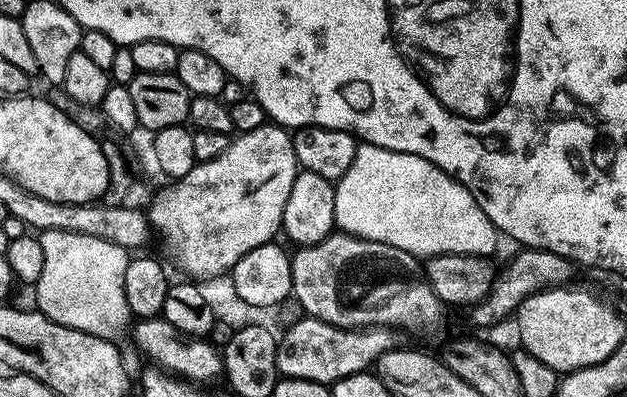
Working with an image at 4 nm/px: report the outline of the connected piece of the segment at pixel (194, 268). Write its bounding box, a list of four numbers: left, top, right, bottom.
[148,123,300,279]

